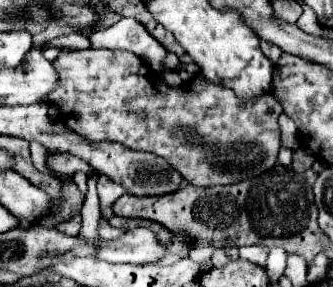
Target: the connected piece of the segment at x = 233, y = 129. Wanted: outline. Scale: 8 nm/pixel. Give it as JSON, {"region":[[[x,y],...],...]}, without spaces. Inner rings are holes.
{"region":[[[69,50],[69,52],[61,52],[59,58],[53,62],[57,72],[59,72],[59,86],[47,94],[47,100],[43,98],[43,102],[57,104],[61,110],[61,120],[63,124],[67,124],[73,132],[77,132],[79,136],[91,140],[91,142],[119,142],[131,150],[143,150],[143,152],[153,152],[161,158],[165,158],[183,178],[187,178],[191,184],[195,186],[215,186],[215,184],[235,184],[239,180],[249,180],[251,176],[259,176],[265,170],[269,170],[275,162],[277,162],[277,152],[281,146],[281,132],[277,126],[277,118],[281,114],[281,106],[277,102],[277,98],[273,94],[263,94],[259,98],[253,100],[243,100],[239,96],[233,94],[233,90],[227,90],[225,86],[215,86],[213,82],[207,82],[203,76],[197,76],[195,80],[191,80],[189,84],[183,84],[179,88],[169,88],[163,80],[157,80],[157,74],[143,62],[139,62],[139,56],[131,54],[131,52],[117,52],[117,50]]]}

